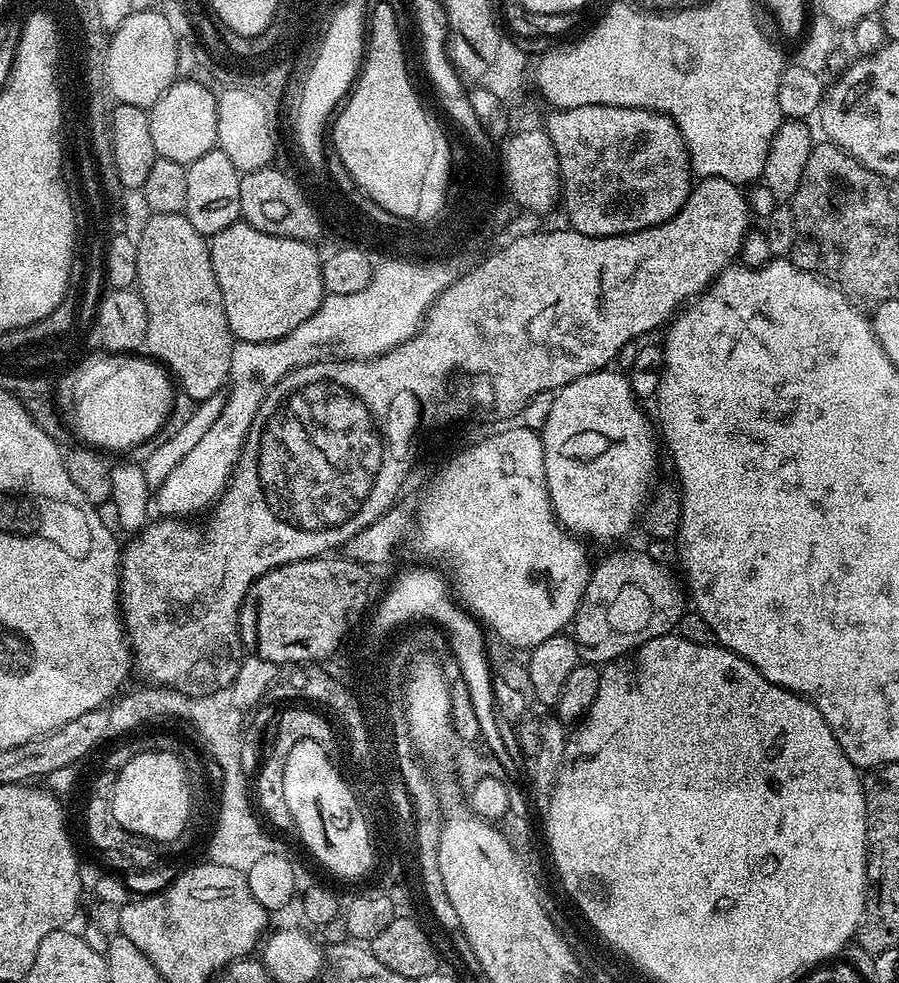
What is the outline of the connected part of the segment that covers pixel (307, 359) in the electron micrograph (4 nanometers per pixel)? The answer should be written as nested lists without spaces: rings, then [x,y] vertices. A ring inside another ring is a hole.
[[[392,264],[385,266],[375,280],[358,290],[358,294],[325,295],[318,310],[314,310],[302,326],[282,338],[257,344],[236,340],[230,354],[230,389],[225,409],[214,426],[155,489],[154,504],[160,507],[161,517],[192,518],[195,512],[203,508],[211,509],[215,505],[236,471],[244,440],[248,437],[265,392],[287,372],[319,359],[372,360],[399,344],[405,344],[423,325],[421,309],[432,300],[439,284],[439,279],[429,271]]]

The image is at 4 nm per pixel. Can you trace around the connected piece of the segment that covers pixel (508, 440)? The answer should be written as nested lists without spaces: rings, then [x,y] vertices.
[[[523,426],[508,428],[505,432],[496,432],[493,436],[488,436],[485,440],[480,440],[477,444],[472,444],[469,448],[464,448],[432,481],[428,484],[428,489],[416,500],[413,508],[400,508],[393,506],[388,511],[381,514],[378,519],[366,530],[362,530],[345,542],[342,549],[342,556],[345,560],[353,560],[359,564],[375,566],[375,564],[384,564],[400,547],[405,544],[412,551],[411,558],[416,562],[427,562],[429,565],[439,566],[450,577],[451,585],[459,603],[476,618],[483,622],[487,627],[492,627],[491,635],[496,637],[507,645],[509,649],[524,648],[531,650],[536,648],[546,638],[554,638],[565,631],[564,628],[573,623],[576,618],[576,611],[582,602],[582,594],[586,594],[588,577],[590,575],[590,563],[588,564],[588,552],[583,548],[577,537],[573,536],[568,529],[564,528],[557,520],[555,512],[552,511],[552,503],[548,497],[548,487],[544,477],[544,441],[537,433]]]

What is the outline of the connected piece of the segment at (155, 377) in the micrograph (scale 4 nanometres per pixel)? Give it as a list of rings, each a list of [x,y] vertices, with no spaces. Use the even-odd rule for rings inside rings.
[[[130,354],[126,360],[100,360],[100,364],[88,368],[88,376],[84,376],[78,431],[84,433],[89,446],[97,450],[109,448],[112,452],[127,453],[156,435],[172,410],[173,399],[173,381],[155,359]]]

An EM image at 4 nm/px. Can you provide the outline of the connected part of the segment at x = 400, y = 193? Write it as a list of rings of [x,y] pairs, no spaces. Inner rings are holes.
[[[378,11],[366,29],[362,78],[358,78],[358,86],[353,88],[352,95],[344,101],[343,108],[335,116],[330,141],[331,147],[336,147],[345,170],[352,175],[353,182],[357,184],[353,185],[382,210],[399,217],[408,217],[415,211],[415,202],[420,193],[420,179],[425,172],[422,162],[428,161],[430,150],[426,109],[416,101],[416,88],[408,79],[408,69],[410,63],[399,47],[391,15],[385,11]]]

